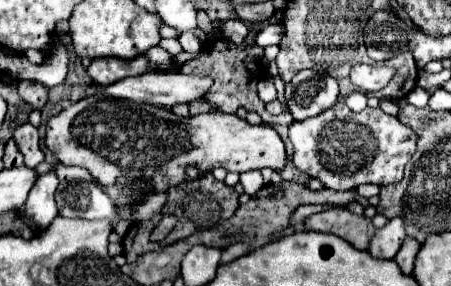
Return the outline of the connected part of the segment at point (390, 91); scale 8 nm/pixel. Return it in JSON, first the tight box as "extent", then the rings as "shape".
{"extent":[372,52,418,100],"shape":[[[402,52],[390,60],[384,61],[384,64],[396,68],[396,76],[392,78],[392,82],[380,90],[380,92],[372,92],[372,96],[378,98],[390,98],[390,100],[400,100],[404,98],[410,90],[414,90],[416,80],[418,80],[418,67],[411,52]]]}

